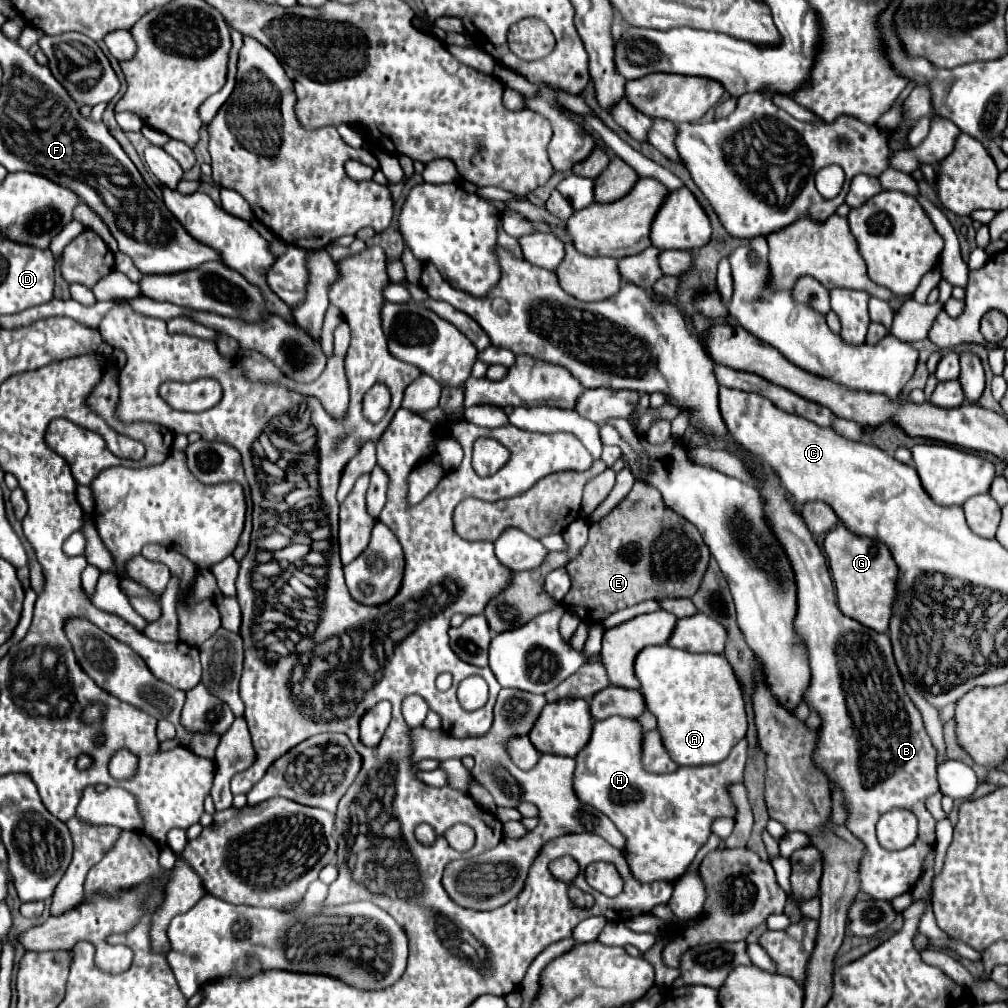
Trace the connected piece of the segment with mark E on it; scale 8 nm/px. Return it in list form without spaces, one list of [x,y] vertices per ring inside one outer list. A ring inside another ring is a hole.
[[[637,480],[633,490],[603,520],[589,526],[585,550],[567,564],[571,590],[561,606],[585,624],[601,624],[611,612],[643,600],[689,598],[697,592],[707,562],[709,548],[699,530],[671,512],[657,488]]]

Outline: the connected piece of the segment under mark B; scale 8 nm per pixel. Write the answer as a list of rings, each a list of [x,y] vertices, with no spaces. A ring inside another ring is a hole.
[[[735,444],[735,452],[739,454],[739,460],[747,466],[749,474],[757,480],[759,496],[765,500],[765,522],[769,524],[771,532],[777,536],[781,548],[785,548],[789,562],[793,562],[795,572],[795,584],[797,584],[797,616],[793,620],[797,638],[805,646],[809,670],[811,670],[811,682],[803,694],[805,702],[815,710],[821,718],[821,726],[817,732],[821,732],[821,742],[817,740],[817,752],[813,752],[813,762],[825,776],[829,776],[829,786],[841,788],[841,794],[845,796],[845,804],[849,804],[849,816],[845,826],[853,836],[857,836],[865,844],[865,856],[861,858],[859,872],[861,872],[861,892],[865,892],[871,898],[885,898],[891,900],[895,896],[901,896],[903,892],[909,892],[913,884],[917,884],[917,876],[921,876],[921,860],[925,860],[927,852],[935,848],[935,818],[925,808],[925,800],[931,794],[939,792],[937,782],[937,750],[925,730],[921,712],[915,708],[911,698],[907,696],[903,688],[903,680],[897,672],[893,654],[891,654],[891,642],[887,634],[875,632],[857,620],[847,618],[841,614],[841,610],[835,604],[835,588],[831,574],[827,572],[825,558],[815,544],[811,532],[807,530],[801,514],[791,502],[789,492],[785,492],[785,486],[779,482],[779,476],[775,472],[767,472],[763,464],[753,460],[753,454],[745,450],[743,446]],[[893,808],[905,808],[911,810],[919,820],[919,836],[913,846],[889,852],[885,850],[877,836],[875,836],[875,824],[877,820],[893,810]]]

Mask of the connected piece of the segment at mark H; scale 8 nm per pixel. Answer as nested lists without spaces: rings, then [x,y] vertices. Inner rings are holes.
[[[611,716],[593,722],[593,732],[587,746],[577,754],[575,762],[575,792],[583,804],[589,804],[609,816],[615,826],[627,838],[625,858],[633,868],[633,874],[643,882],[675,880],[695,858],[697,850],[707,842],[711,834],[711,822],[719,816],[735,816],[735,806],[725,790],[727,784],[743,782],[743,770],[747,760],[747,740],[741,740],[727,760],[713,766],[681,766],[671,774],[649,774],[641,766],[641,726],[637,720]]]

